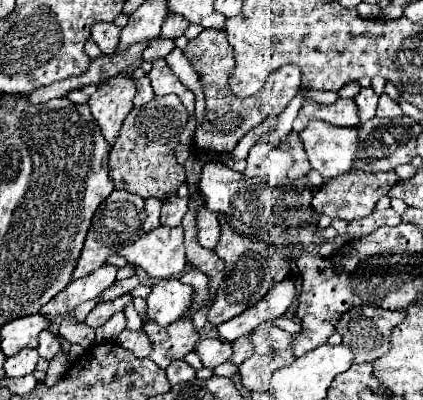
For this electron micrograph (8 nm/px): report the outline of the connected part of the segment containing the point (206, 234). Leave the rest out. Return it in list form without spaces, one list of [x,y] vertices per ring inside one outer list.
[[[199,210],[197,214],[197,226],[199,226],[199,234],[197,240],[203,248],[215,250],[217,242],[219,242],[219,222],[217,222],[217,214],[211,210]]]

